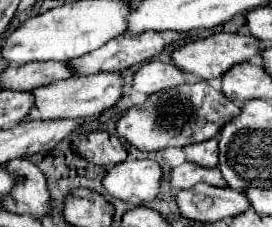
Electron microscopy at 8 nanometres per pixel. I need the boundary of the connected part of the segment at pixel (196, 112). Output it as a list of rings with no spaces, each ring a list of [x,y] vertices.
[[[209,82],[197,84],[181,84],[175,88],[167,88],[155,92],[147,98],[147,102],[139,106],[131,106],[115,124],[117,134],[125,138],[131,146],[141,152],[163,150],[171,146],[189,146],[195,142],[211,140],[219,134],[219,126],[229,122],[235,114],[239,114],[239,106],[227,100],[217,88]]]

